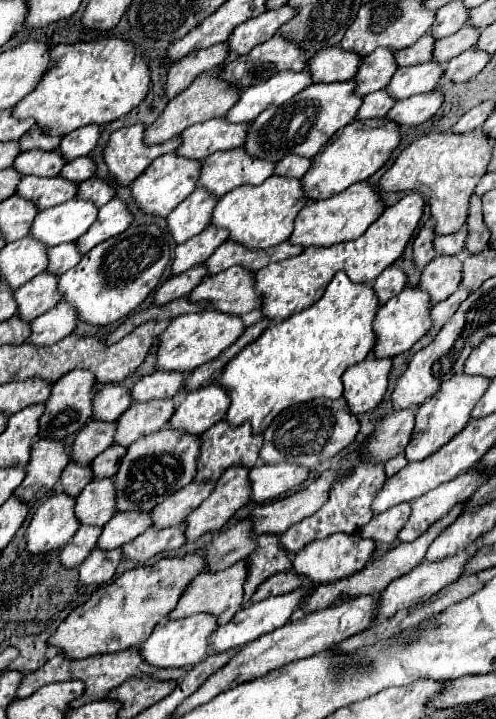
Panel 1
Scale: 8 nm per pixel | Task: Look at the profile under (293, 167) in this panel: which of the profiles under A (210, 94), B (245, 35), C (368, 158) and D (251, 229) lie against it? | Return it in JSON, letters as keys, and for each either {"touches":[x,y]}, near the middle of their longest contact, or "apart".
{"A":"apart","B":"apart","C":{"touches":[307,169]},"D":{"touches":[286,177]}}

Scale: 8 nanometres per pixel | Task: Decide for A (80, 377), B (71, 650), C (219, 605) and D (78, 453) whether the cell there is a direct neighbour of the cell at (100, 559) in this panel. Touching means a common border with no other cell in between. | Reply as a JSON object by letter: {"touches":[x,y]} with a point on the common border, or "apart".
{"A":"apart","B":{"touches":[103,584]},"C":"apart","D":"apart"}

